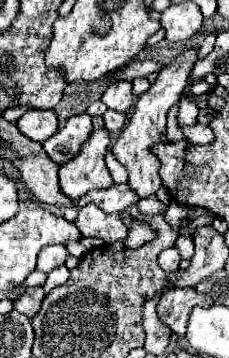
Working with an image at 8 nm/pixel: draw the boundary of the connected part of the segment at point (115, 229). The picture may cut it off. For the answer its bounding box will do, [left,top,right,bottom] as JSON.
[75,203,127,245]

